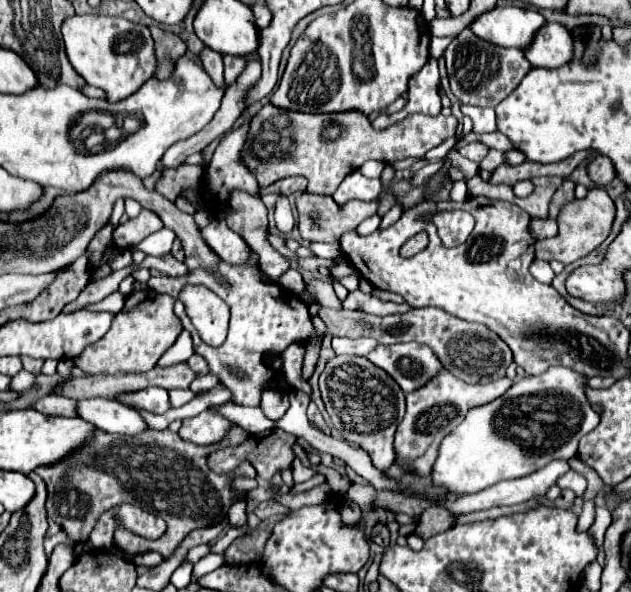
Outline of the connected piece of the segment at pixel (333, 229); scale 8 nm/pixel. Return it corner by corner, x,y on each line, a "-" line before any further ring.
301,193
295,199
295,207
297,207
297,213
299,213
299,225
297,227
299,227
299,233
301,233
301,239
319,241
319,243
339,243
343,233
355,229
363,219
377,213
379,199
373,199
373,201
353,199
353,201
345,203
345,205
339,205
339,203
335,203
333,197
327,197
327,195

